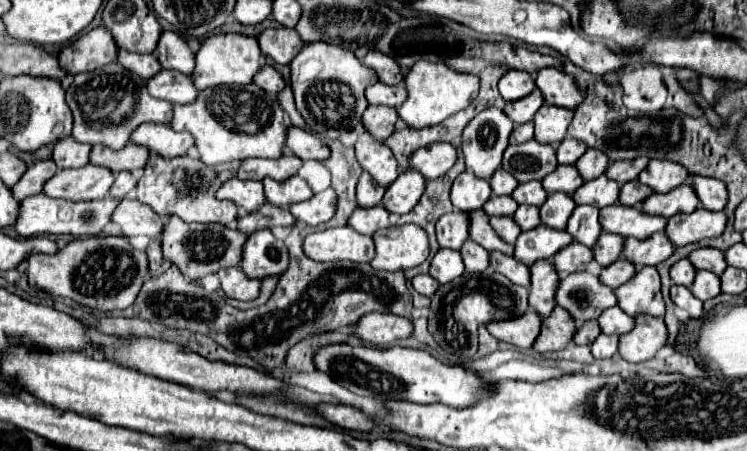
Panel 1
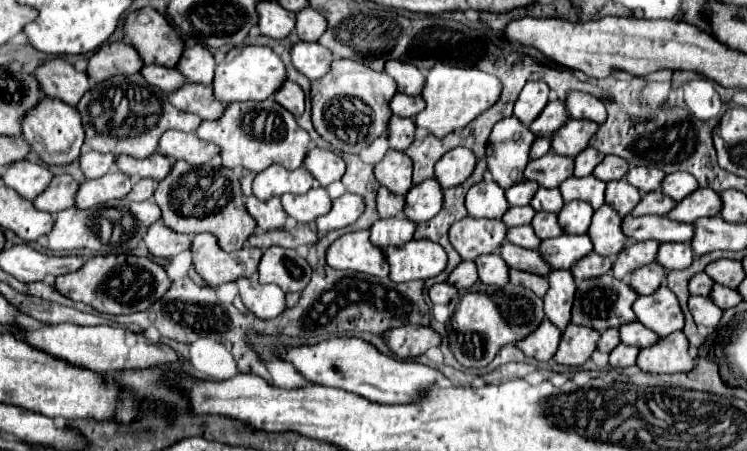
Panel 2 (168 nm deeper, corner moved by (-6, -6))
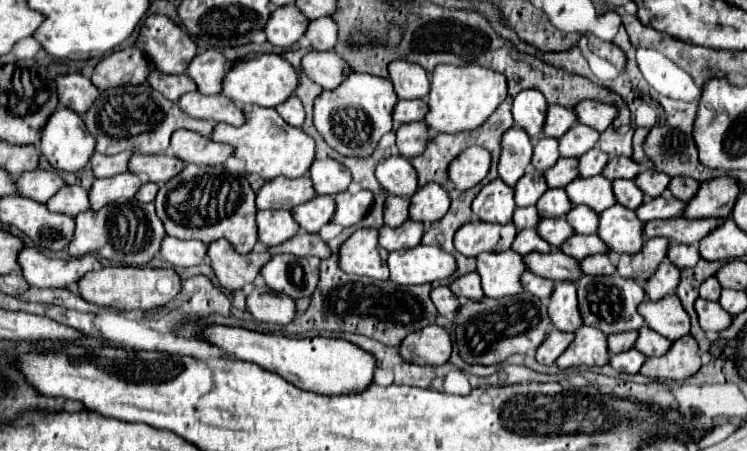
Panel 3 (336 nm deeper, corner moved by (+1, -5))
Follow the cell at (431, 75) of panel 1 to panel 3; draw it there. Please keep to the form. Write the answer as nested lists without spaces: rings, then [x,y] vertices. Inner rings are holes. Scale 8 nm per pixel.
[[[438,65],[432,73],[430,93],[428,93],[428,113],[424,123],[438,133],[460,133],[484,123],[494,109],[506,99],[506,77],[502,73],[470,65]]]

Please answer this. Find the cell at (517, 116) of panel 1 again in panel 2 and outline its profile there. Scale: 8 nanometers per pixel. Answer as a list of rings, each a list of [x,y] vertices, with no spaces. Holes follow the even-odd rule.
[[[555,100],[555,102],[549,102],[549,108],[541,112],[541,116],[529,126],[529,130],[535,136],[551,136],[559,128],[563,128],[567,120],[569,120],[569,114],[567,114],[565,104],[561,100]]]

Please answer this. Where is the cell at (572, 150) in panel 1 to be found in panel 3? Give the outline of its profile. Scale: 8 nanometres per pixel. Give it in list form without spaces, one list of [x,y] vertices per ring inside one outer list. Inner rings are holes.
[[[594,147],[594,151],[578,157],[578,171],[580,171],[580,177],[592,177],[592,175],[598,175],[602,173],[604,165],[608,161],[608,155],[602,153],[598,147]]]

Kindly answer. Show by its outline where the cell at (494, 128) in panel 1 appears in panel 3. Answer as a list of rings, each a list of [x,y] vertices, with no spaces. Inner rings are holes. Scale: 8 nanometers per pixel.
[[[510,127],[500,139],[500,159],[498,159],[498,177],[514,187],[516,181],[524,175],[526,165],[532,157],[532,143],[524,129]]]

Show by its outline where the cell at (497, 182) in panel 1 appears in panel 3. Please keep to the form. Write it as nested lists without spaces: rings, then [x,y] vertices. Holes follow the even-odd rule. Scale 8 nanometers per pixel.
[[[528,171],[516,185],[514,185],[514,201],[518,207],[536,205],[538,197],[548,189],[544,175],[540,171]]]

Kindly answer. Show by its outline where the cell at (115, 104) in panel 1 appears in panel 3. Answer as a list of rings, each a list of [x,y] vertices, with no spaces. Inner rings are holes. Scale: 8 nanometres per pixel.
[[[148,83],[142,85],[128,85],[128,87],[112,87],[110,91],[102,91],[98,99],[88,107],[88,111],[82,115],[86,129],[90,135],[96,139],[96,151],[104,155],[114,155],[120,151],[130,151],[130,153],[162,153],[168,149],[170,135],[176,129],[190,129],[196,131],[204,137],[212,133],[214,123],[212,121],[202,121],[194,119],[182,109],[162,97],[162,93],[154,91]]]

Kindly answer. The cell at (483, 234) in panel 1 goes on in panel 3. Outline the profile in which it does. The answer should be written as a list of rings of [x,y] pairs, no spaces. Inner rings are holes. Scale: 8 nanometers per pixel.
[[[554,249],[552,253],[548,255],[542,255],[542,253],[532,253],[526,259],[526,269],[528,271],[534,271],[546,279],[552,279],[552,281],[576,281],[580,277],[580,265],[576,259],[560,253],[558,249]]]

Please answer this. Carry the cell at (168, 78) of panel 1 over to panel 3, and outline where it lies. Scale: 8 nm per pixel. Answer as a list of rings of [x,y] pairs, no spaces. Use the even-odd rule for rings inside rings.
[[[194,91],[194,93],[182,95],[178,105],[190,117],[198,117],[198,119],[214,121],[214,123],[230,123],[230,125],[242,125],[244,123],[242,109],[238,105],[234,105],[224,95],[206,97],[206,95]]]

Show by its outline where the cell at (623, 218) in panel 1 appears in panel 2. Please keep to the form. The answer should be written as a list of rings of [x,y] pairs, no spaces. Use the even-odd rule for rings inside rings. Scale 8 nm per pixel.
[[[625,216],[625,234],[635,240],[659,240],[663,242],[691,242],[695,228],[693,224],[675,222],[667,216]]]

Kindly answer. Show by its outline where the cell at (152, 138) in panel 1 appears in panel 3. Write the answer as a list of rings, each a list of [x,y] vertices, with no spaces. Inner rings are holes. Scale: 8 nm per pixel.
[[[188,129],[174,131],[170,139],[170,149],[184,163],[198,163],[198,165],[224,163],[234,151],[230,145],[214,143],[208,137],[202,137]]]

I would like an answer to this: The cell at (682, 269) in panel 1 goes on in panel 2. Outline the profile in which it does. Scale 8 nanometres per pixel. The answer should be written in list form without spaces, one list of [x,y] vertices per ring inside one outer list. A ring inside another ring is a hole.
[[[701,272],[701,274],[693,276],[693,280],[689,282],[689,292],[697,294],[697,296],[709,296],[713,290],[713,284],[715,282],[705,272]]]

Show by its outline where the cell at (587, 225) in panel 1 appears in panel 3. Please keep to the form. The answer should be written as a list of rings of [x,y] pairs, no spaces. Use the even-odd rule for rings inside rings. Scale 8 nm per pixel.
[[[612,205],[598,215],[598,237],[606,243],[610,253],[638,253],[644,237],[642,237],[642,221],[636,217],[634,211]]]

